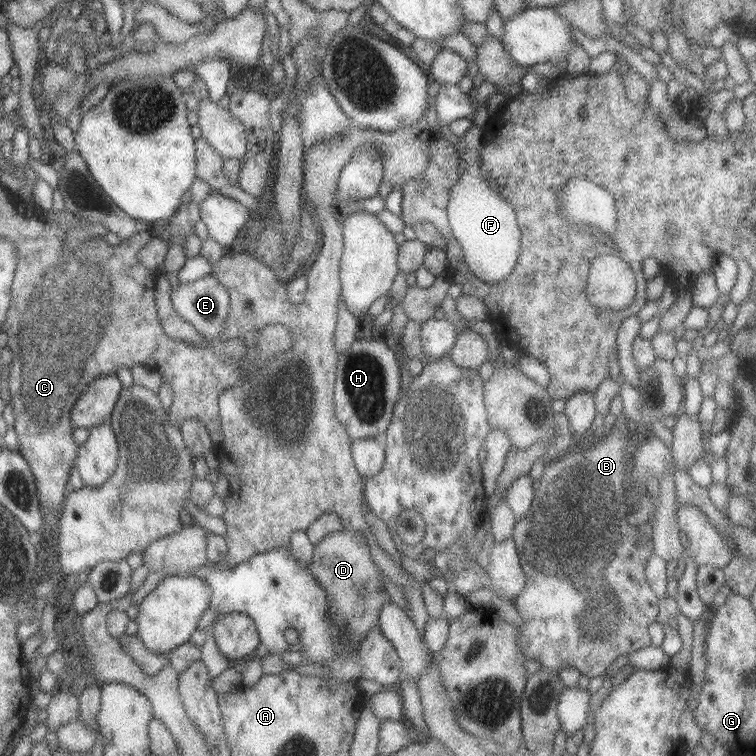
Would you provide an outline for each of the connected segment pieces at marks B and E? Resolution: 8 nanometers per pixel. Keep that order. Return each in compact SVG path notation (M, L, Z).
M619 414L615 420L615 430L606 432L606 435L598 441L587 442L583 447L572 449L564 452L554 462L546 462L542 474L537 479L537 484L533 484L533 500L530 504L529 511L521 518L517 518L510 536L515 543L515 553L519 558L519 565L525 575L525 584L521 588L521 592L512 599L518 615L521 618L522 624L517 625L517 645L519 651L531 661L536 661L541 665L541 668L549 671L559 672L565 668L573 668L580 672L580 675L588 679L602 676L606 668L621 654L626 655L628 652L645 648L650 645L650 638L647 634L647 626L651 622L657 620L657 596L649 588L644 576L645 561L652 551L651 540L643 541L638 538L636 528L629 526L625 522L625 518L631 512L631 490L629 490L629 469L628 464L628 448L627 442L628 426L626 419Z
M210 274L199 278L191 283L177 283L175 288L171 287L171 304L173 310L177 313L179 318L183 318L188 322L203 338L220 338L221 329L227 321L227 311L229 311L229 294Z

